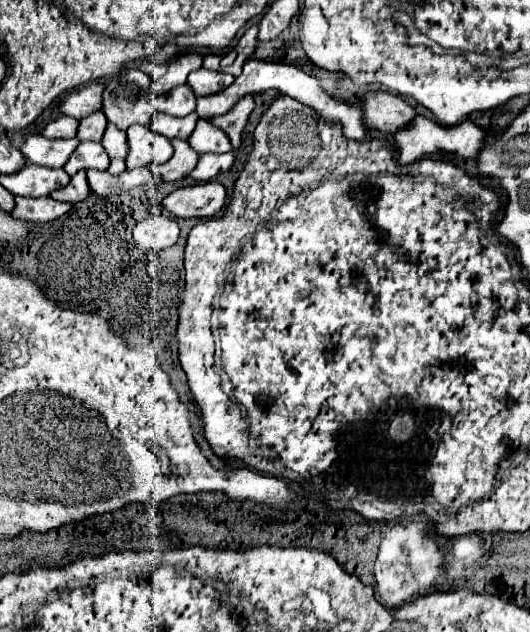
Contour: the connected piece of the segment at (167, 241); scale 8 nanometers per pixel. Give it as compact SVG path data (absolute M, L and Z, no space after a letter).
M154 215L146 221L136 223L134 227L134 241L150 251L162 251L166 247L172 247L178 241L178 235L178 221L164 215Z

